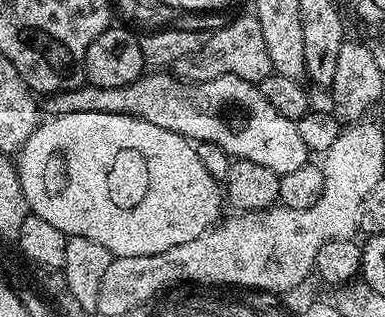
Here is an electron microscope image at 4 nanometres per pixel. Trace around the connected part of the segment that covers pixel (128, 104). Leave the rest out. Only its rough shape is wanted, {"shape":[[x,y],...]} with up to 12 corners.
{"shape":[[156,69],[47,96],[49,116],[133,115],[280,176],[310,152],[296,120],[233,75]]}

